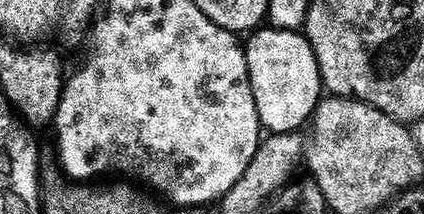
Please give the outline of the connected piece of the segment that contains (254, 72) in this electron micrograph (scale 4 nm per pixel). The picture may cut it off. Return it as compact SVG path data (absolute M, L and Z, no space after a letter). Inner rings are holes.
M260 28L248 38L251 39L246 39L245 49L249 80L253 88L253 100L257 104L260 127L271 134L302 131L302 126L304 129L315 117L315 109L325 94L317 56L306 33Z

